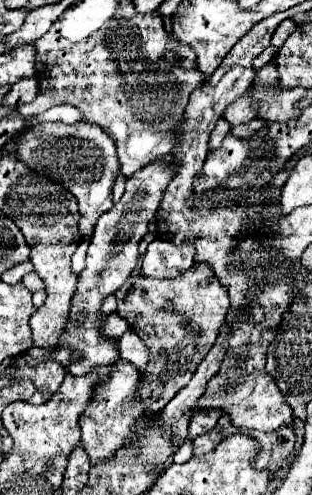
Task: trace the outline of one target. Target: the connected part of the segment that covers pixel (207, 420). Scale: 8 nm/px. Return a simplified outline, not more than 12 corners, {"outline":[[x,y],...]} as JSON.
{"outline":[[217,408],[197,410],[189,424],[189,440],[213,430],[221,414]]}

